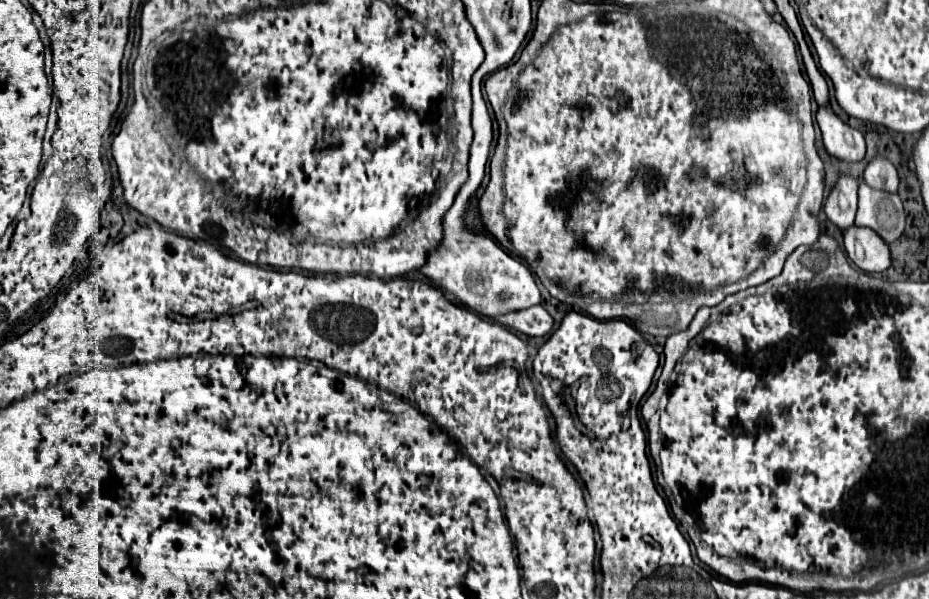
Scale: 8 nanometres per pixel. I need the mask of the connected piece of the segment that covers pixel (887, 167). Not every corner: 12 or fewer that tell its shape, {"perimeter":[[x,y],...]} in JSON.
{"perimeter":[[874,158],[864,180],[874,190],[898,192],[896,168]]}

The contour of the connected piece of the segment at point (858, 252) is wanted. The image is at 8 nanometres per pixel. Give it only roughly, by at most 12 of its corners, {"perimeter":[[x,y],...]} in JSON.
{"perimeter":[[844,232],[848,258],[864,272],[890,268],[890,248],[874,232]]}

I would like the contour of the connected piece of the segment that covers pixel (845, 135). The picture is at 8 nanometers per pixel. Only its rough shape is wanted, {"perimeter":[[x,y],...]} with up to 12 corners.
{"perimeter":[[830,106],[816,114],[824,148],[842,162],[860,162],[864,136]]}

